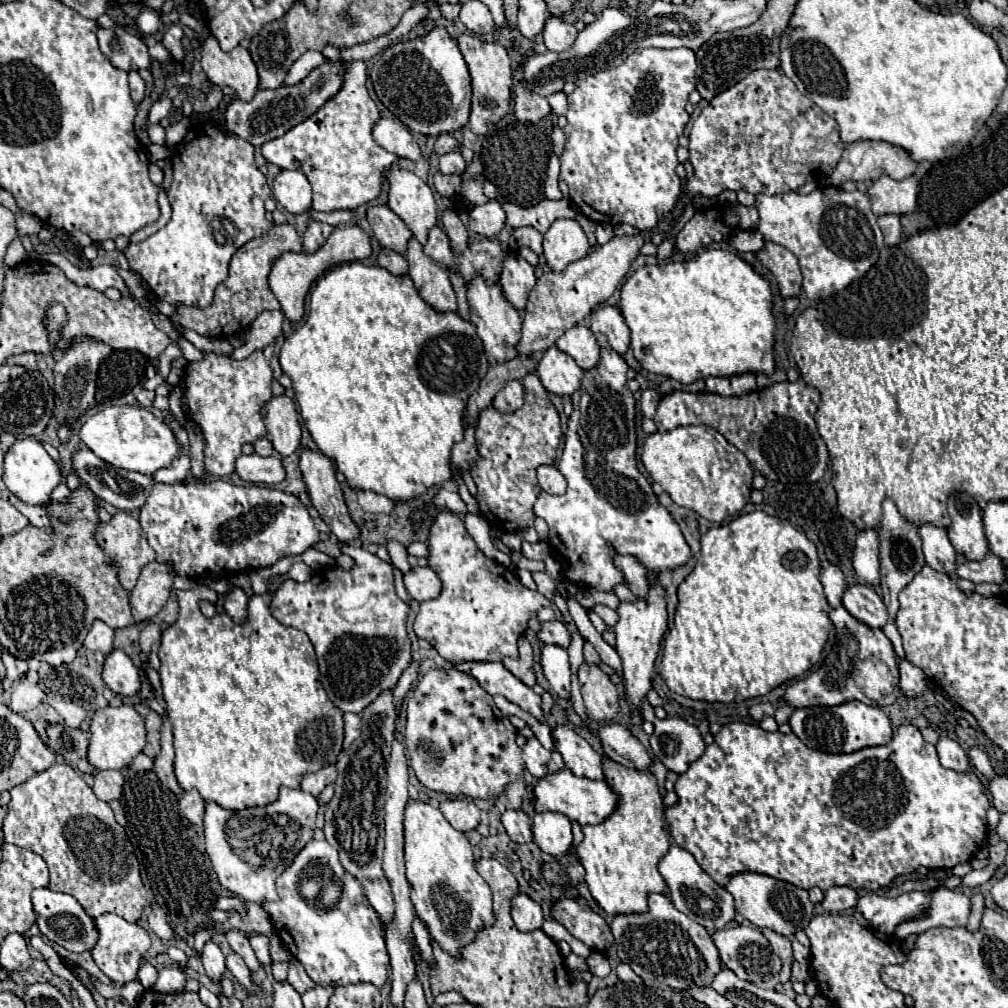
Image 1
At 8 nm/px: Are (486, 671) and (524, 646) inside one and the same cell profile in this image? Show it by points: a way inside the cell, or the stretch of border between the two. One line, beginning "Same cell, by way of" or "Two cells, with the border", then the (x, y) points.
Two cells, with the border (501, 661), (503, 666), (517, 680), (521, 680), (525, 686), (532, 687)

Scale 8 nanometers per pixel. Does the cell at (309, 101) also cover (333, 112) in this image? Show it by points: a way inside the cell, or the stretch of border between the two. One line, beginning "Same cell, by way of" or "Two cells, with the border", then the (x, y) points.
Two cells, with the border (297, 126), (297, 124), (301, 124), (301, 122), (311, 118), (319, 108), (329, 103), (329, 100), (332, 100), (343, 87)

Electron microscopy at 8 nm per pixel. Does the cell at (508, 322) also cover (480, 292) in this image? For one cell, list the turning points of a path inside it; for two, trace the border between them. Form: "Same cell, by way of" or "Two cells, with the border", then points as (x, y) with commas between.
Same cell, by way of (497, 321)

